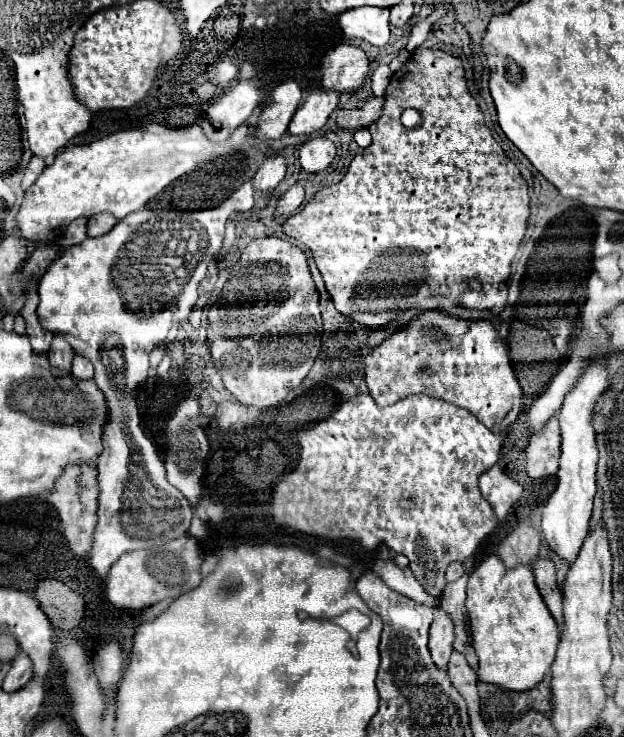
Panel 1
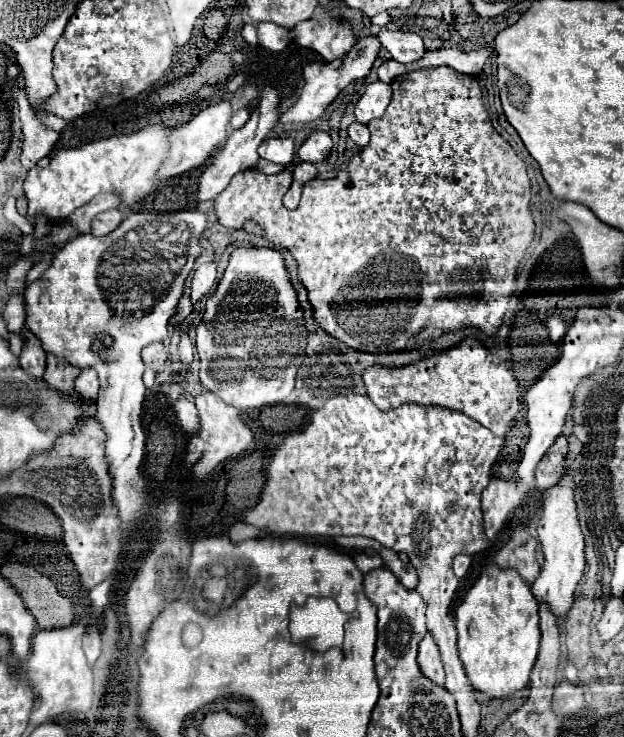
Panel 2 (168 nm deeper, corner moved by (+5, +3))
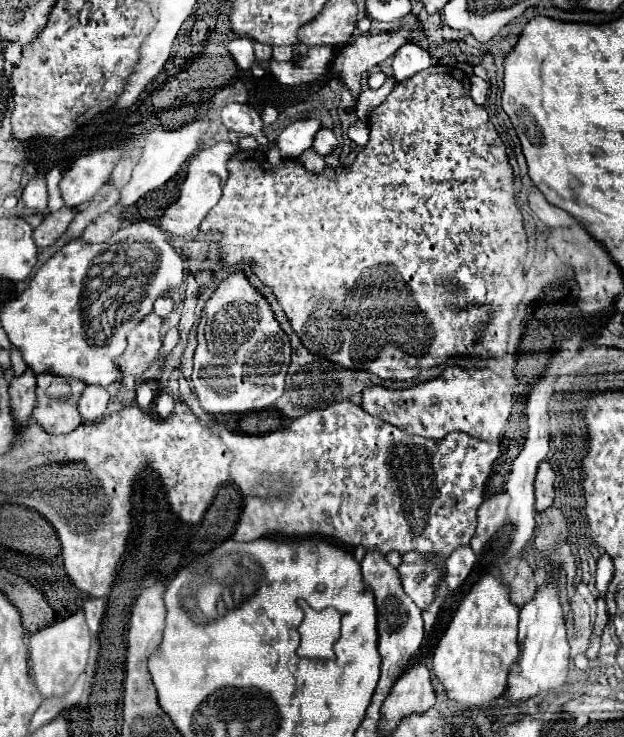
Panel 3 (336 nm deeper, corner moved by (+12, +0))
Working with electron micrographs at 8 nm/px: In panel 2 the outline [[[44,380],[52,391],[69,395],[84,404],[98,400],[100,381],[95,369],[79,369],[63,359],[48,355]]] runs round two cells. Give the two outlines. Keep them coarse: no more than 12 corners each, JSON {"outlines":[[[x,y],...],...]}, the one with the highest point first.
{"outlines":[[[48,355],[44,380],[50,390],[75,398],[82,369]],[[82,369],[74,382],[78,401],[98,400],[100,381],[95,369]]]}

